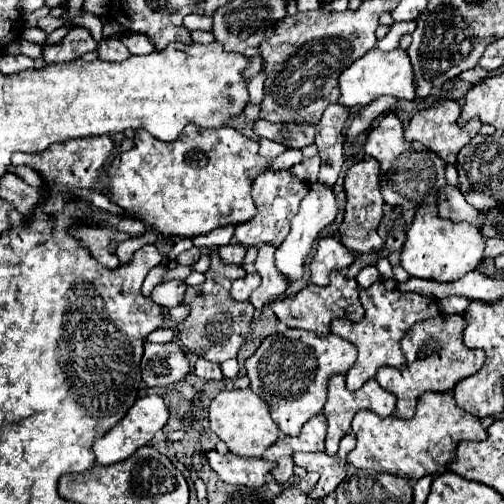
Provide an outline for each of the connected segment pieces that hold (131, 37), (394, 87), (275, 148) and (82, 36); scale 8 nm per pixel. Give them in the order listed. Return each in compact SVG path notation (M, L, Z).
M129 33L129 35L123 35L121 41L131 49L133 55L147 55L155 49L153 41L145 35L137 35L137 33Z
M371 49L365 57L361 57L361 61L355 61L349 69L345 69L345 73L341 73L339 89L341 89L341 97L337 103L349 109L355 105L367 105L381 95L393 95L399 99L413 101L415 83L413 83L413 67L409 55L403 49L395 49L395 51Z
M259 139L259 145L259 153L268 161L275 159L287 149L285 145L281 145L281 143L271 143L271 141L267 141L267 139Z
M73 27L61 45L55 47L43 47L43 61L45 65L49 63L65 63L83 57L89 51L95 51L97 43L93 41L91 33L85 27Z

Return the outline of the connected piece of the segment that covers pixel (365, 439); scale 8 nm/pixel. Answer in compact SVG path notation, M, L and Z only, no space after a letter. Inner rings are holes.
M423 393L413 419L401 419L395 415L381 417L363 409L353 417L353 433L357 435L357 447L349 453L349 463L353 467L397 473L407 479L445 473L449 463L453 463L455 449L461 441L485 441L487 437L481 419L457 407L451 393Z

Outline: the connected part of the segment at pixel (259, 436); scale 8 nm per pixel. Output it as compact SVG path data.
M251 389L221 391L211 403L209 425L211 425L211 431L227 445L227 449L241 457L261 457L263 451L279 439L279 427L271 419L269 407Z

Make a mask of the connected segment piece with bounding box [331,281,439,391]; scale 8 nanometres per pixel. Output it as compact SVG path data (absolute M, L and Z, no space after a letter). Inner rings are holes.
M379 281L367 289L361 289L361 303L365 307L365 317L361 321L351 323L347 319L335 319L331 323L333 335L351 341L359 349L359 357L347 373L347 389L349 391L359 389L365 381L373 379L377 369L383 365L403 369L405 367L405 355L401 353L401 345L399 345L401 337L415 323L439 315L439 307L437 307L435 299L423 297L419 293L401 293L397 289L385 289Z

